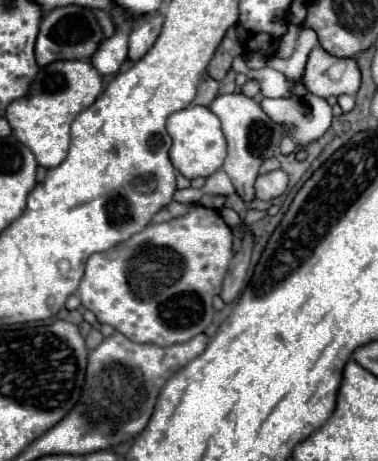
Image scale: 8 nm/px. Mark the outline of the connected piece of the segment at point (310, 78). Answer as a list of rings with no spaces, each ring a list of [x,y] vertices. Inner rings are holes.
[[[319,45],[309,53],[305,73],[301,79],[301,85],[317,95],[317,97],[329,97],[329,95],[355,95],[361,83],[361,73],[357,69],[355,59],[339,59],[329,53],[325,53]]]

